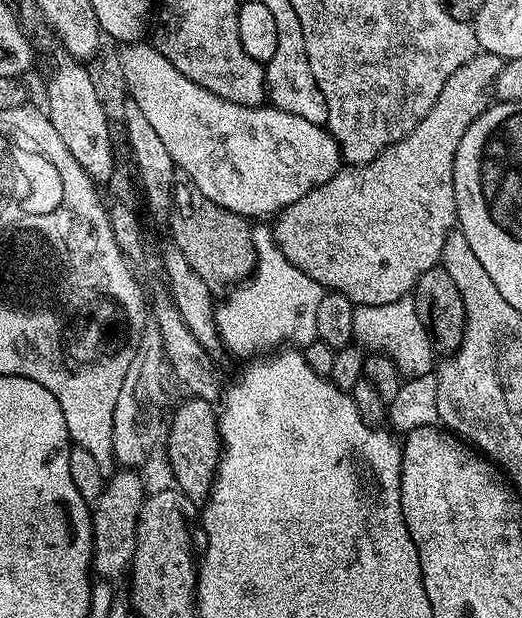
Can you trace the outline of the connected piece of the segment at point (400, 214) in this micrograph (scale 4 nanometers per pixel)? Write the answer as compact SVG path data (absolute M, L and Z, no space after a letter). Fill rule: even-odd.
M482 50L476 52L473 58L469 58L469 62L465 62L465 66L460 66L449 77L449 82L445 82L441 94L437 94L437 102L433 102L433 110L429 110L429 114L425 114L425 118L421 118L421 122L408 136L401 138L393 146L389 146L380 156L373 158L373 162L340 167L339 171L333 174L333 178L329 178L329 182L309 190L309 194L297 198L297 202L293 202L288 208L278 213L274 217L273 231L275 233L275 241L279 243L279 249L283 251L285 258L289 258L289 262L293 262L293 266L300 268L306 276L316 280L324 290L345 294L345 298L349 298L351 303L356 306L361 304L365 306L385 306L385 302L397 302L404 299L415 287L421 276L430 268L436 267L443 259L445 238L457 224L455 215L455 183L453 182L457 146L461 146L461 138L465 138L465 130L469 130L471 123L488 108L489 97L495 87L495 80L501 74L504 63L505 61L497 54L489 54Z

